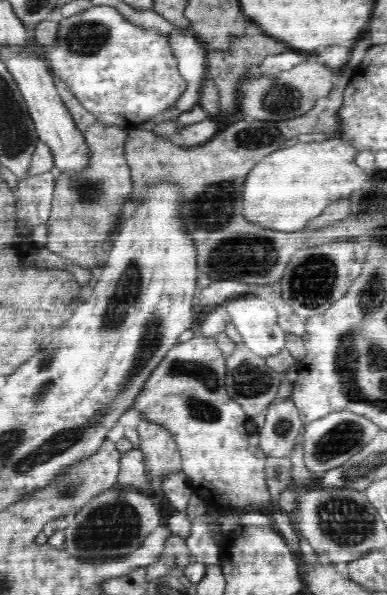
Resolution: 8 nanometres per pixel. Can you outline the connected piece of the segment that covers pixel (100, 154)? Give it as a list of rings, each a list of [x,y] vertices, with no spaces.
[[[54,77],[54,83],[59,97],[64,101],[66,108],[74,116],[76,124],[84,132],[90,150],[92,150],[92,165],[80,178],[70,179],[59,175],[56,183],[52,211],[45,223],[46,250],[58,255],[66,261],[82,268],[90,268],[96,255],[100,257],[100,263],[104,259],[106,251],[105,242],[110,239],[110,225],[116,223],[116,219],[123,217],[127,207],[124,201],[133,192],[131,167],[123,156],[123,141],[127,132],[118,126],[108,126],[100,123],[88,110],[86,110],[73,95],[73,93]]]

